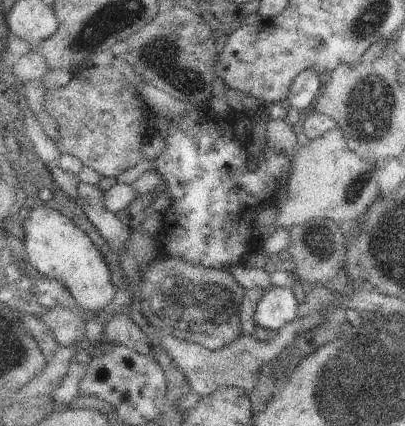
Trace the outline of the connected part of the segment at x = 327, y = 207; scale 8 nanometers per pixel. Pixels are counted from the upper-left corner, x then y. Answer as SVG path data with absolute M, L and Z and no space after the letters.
M339 128L312 141L306 148L300 147L294 164L288 188L289 199L278 217L278 223L287 230L316 218L330 218L342 225L354 225L370 210L382 192L375 176L375 164L352 150L344 130Z

